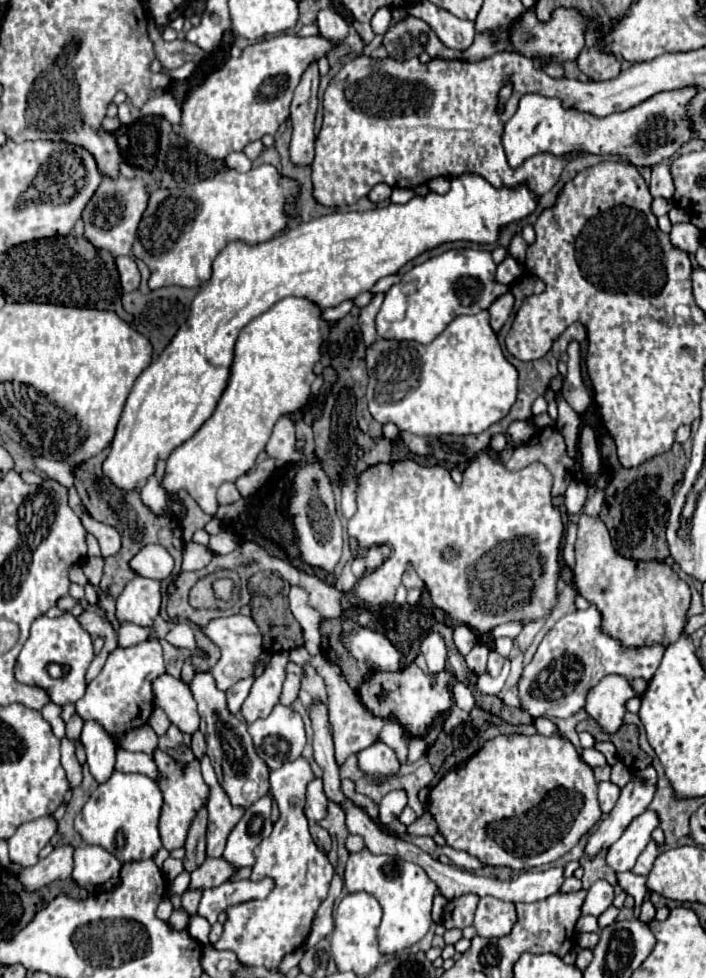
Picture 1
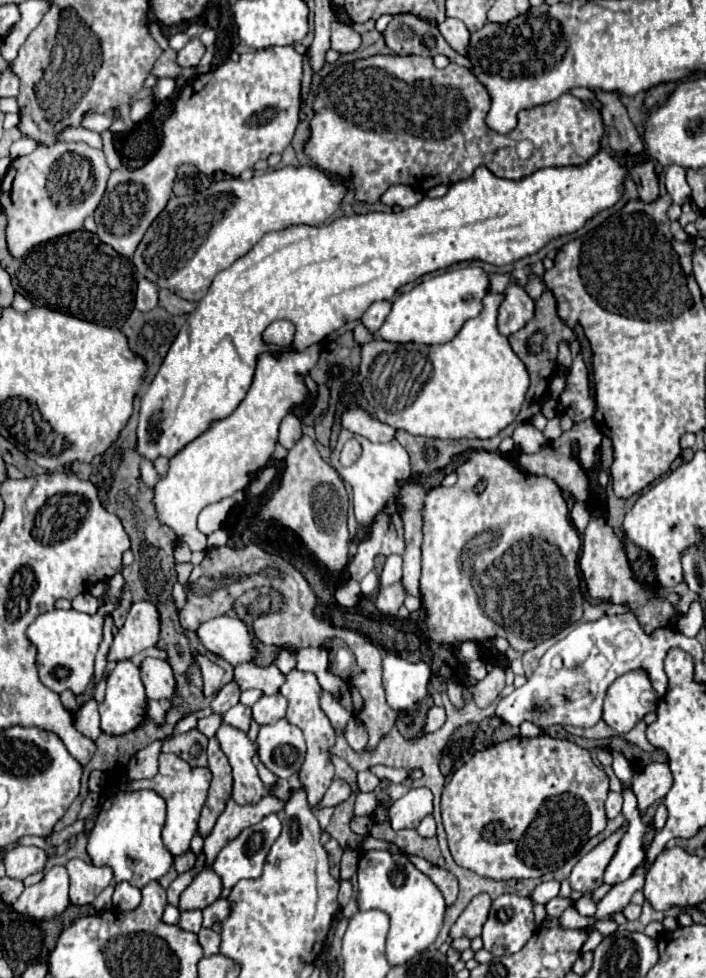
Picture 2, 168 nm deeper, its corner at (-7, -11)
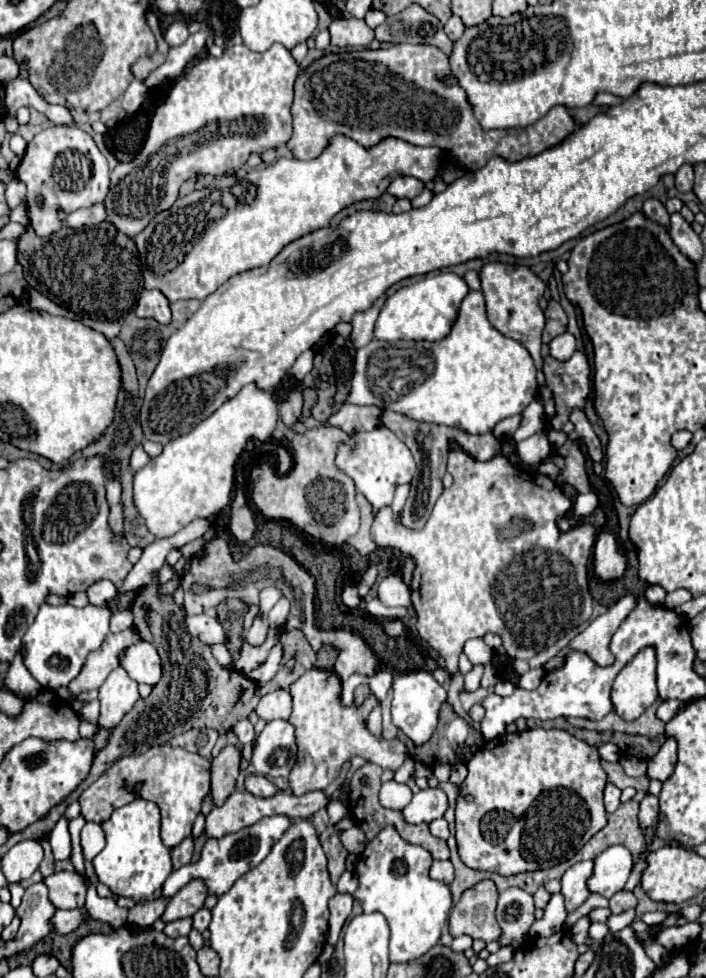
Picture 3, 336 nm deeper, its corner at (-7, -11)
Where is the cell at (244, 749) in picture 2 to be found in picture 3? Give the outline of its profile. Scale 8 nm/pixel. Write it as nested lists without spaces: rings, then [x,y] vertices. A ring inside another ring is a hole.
[[[250,775],[246,777],[246,791],[250,791],[256,797],[272,797],[278,793],[278,787],[268,777]]]

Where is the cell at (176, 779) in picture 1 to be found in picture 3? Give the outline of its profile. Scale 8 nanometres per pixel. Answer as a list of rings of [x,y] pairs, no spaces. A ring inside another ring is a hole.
[[[156,745],[142,755],[128,755],[116,761],[108,771],[100,775],[88,789],[80,795],[82,815],[86,821],[104,823],[114,809],[122,807],[124,803],[142,797],[146,801],[154,801],[162,813],[162,843],[166,847],[176,847],[182,839],[192,835],[194,819],[200,813],[202,799],[210,791],[210,761],[200,757],[198,753],[190,753],[182,747],[172,745]],[[142,783],[142,789],[134,793],[130,787]]]

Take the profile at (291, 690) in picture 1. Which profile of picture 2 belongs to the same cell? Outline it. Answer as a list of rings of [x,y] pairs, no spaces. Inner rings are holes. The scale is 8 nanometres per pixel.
[[[290,671],[286,675],[286,683],[282,685],[280,693],[284,697],[288,697],[288,711],[286,711],[286,719],[300,727],[304,731],[304,737],[306,737],[306,745],[308,745],[308,751],[306,751],[306,761],[300,769],[300,781],[302,781],[302,787],[306,789],[306,795],[308,795],[308,803],[310,807],[316,809],[316,805],[322,801],[328,785],[332,783],[334,779],[334,765],[330,763],[330,747],[334,743],[334,731],[332,731],[332,725],[328,721],[328,717],[322,713],[322,709],[318,707],[318,695],[320,695],[320,683],[316,679],[316,675],[312,673],[304,673],[304,671]]]

